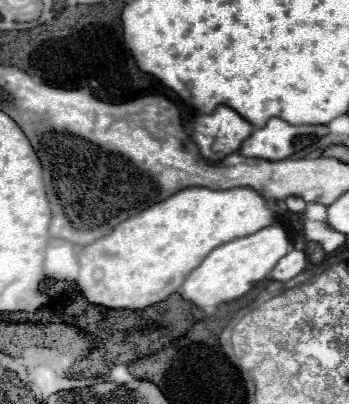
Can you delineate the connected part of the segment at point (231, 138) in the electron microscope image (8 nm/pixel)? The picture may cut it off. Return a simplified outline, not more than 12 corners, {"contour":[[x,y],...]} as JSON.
{"contour":[[218,106],[194,120],[204,158],[236,152],[252,130],[236,110]]}

